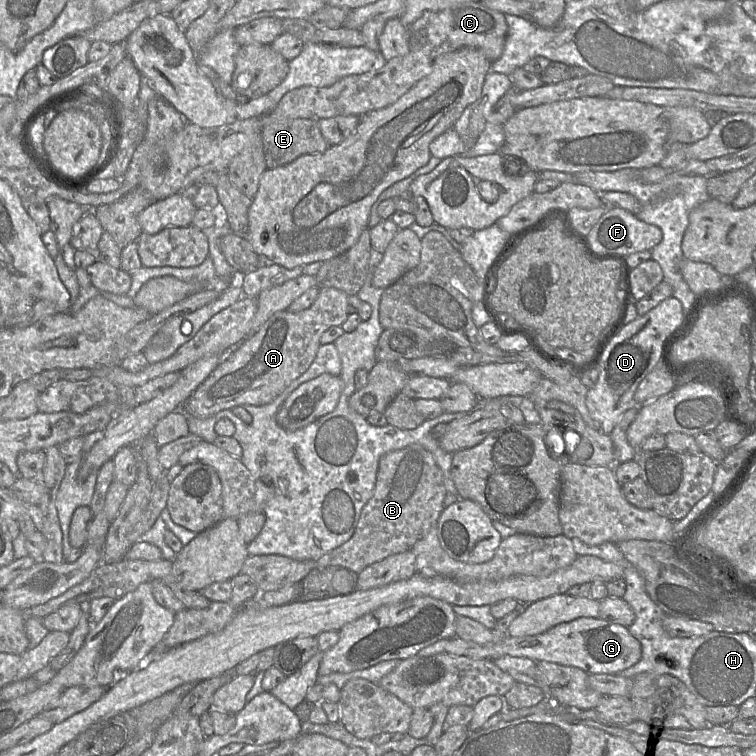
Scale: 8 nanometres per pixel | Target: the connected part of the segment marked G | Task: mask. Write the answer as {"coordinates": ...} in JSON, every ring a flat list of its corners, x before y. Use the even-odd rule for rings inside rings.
{"coordinates":[[581,617,570,622,561,623,544,633,512,637,487,644,477,644,458,637,449,640,445,652,466,656,472,659,495,660,505,655,547,661,564,666,580,668,588,674,617,674,635,665,642,657,642,646,632,636,628,627,594,617]]}

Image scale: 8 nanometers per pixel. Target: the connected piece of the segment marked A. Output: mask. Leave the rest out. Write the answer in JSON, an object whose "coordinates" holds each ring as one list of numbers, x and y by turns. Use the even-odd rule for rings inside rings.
{"coordinates":[[328,287,321,288,313,304,305,310,274,313,256,332,227,353,184,402,182,409,197,418,208,418,223,409,272,402,309,368,321,345,322,334,331,326,343,324,348,316,348,305,348,294]]}

